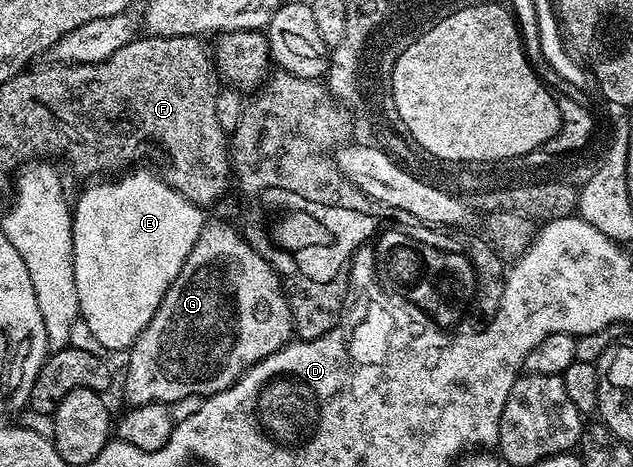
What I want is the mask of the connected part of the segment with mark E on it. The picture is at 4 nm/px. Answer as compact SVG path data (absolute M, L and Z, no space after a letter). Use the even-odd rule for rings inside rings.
M134 170L114 180L92 181L95 183L85 187L79 199L73 202L73 268L79 312L82 321L87 322L89 331L99 338L107 352L112 346L120 346L123 352L130 351L147 323L153 320L155 307L161 304L165 291L171 287L173 280L177 280L179 267L185 264L187 252L193 248L205 225L204 211L196 208L185 196L174 193L158 173Z

